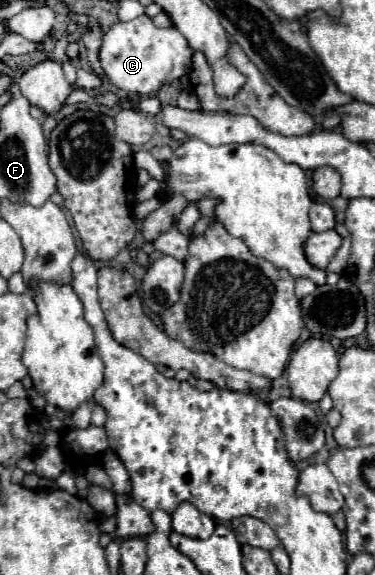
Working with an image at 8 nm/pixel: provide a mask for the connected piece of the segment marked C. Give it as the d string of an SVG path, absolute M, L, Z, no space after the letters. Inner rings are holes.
M139 16L129 22L115 22L103 36L99 60L107 78L121 90L149 96L155 94L161 86L175 82L191 70L193 50L175 28L157 28L149 16Z

